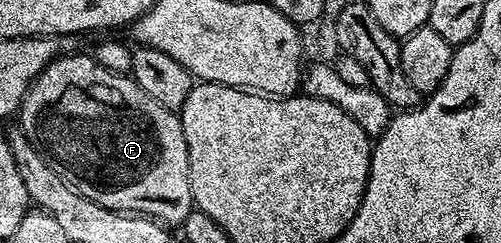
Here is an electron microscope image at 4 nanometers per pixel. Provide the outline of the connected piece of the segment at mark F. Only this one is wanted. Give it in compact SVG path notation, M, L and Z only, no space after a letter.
M62 54L51 61L45 69L33 79L29 92L21 101L19 131L36 146L45 157L46 162L54 168L66 182L79 194L83 194L100 208L110 208L116 212L128 212L138 216L147 216L166 226L184 225L187 214L194 211L195 205L191 194L191 178L189 177L189 159L187 158L187 138L183 138L183 126L180 115L176 111L165 108L151 94L147 94L128 75L109 72L104 66L97 64L92 55Z

